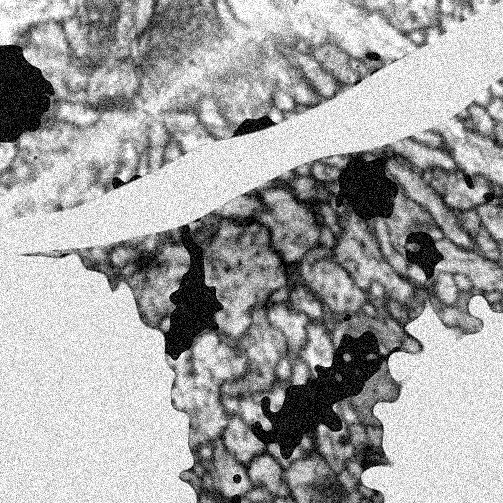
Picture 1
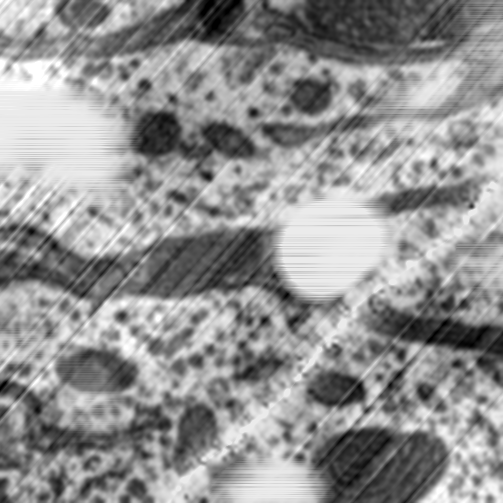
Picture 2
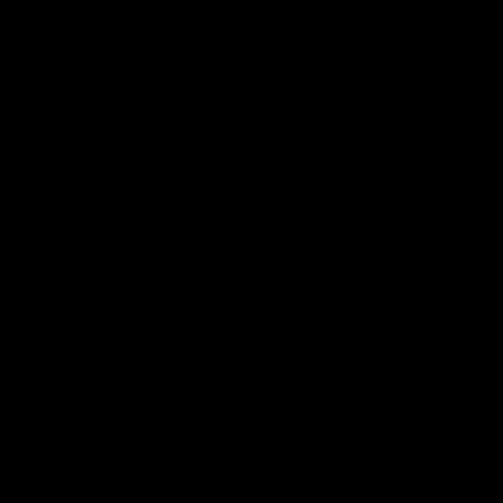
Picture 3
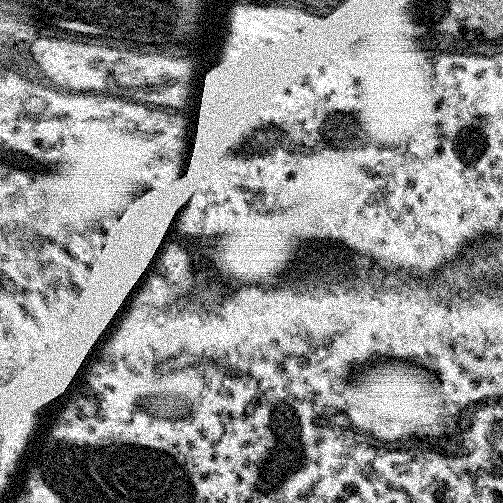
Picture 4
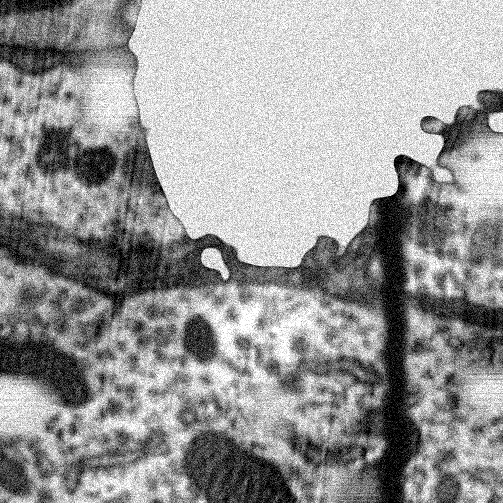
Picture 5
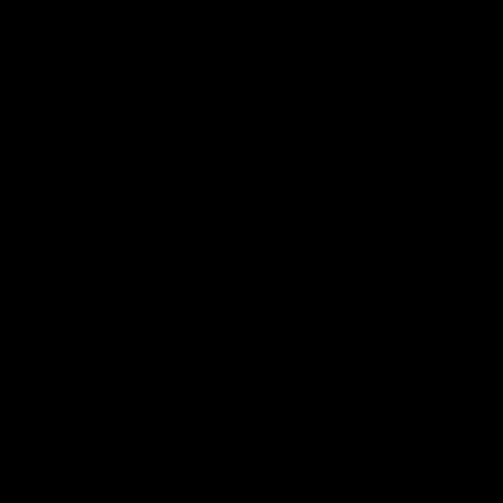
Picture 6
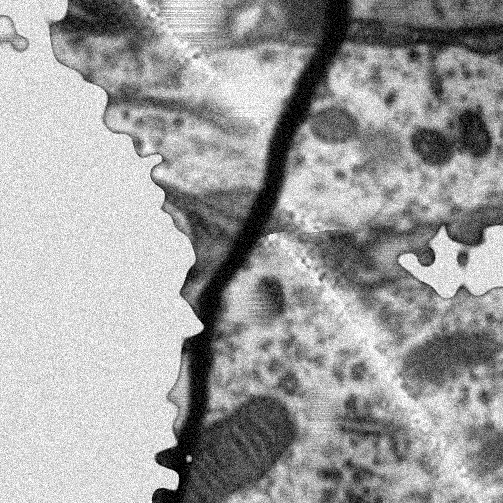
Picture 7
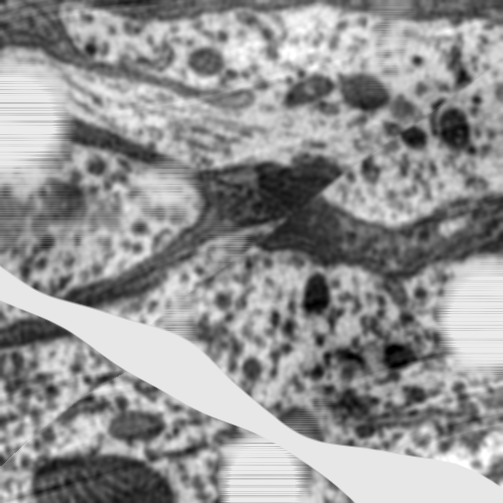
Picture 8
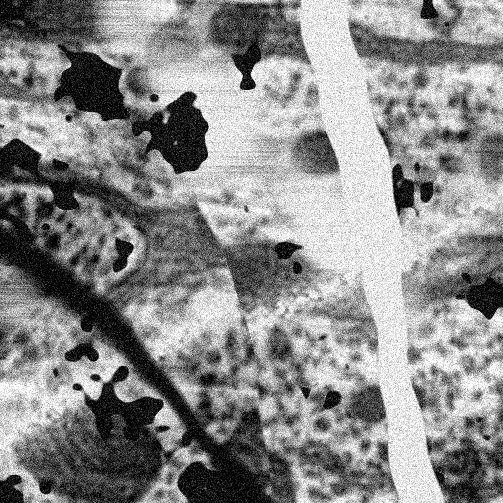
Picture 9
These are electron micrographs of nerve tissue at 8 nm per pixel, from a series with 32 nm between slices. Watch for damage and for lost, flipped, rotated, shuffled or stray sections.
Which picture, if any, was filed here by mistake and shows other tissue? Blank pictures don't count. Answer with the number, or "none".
1

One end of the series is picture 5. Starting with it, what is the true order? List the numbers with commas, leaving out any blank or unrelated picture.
5, 7, 8, 9, 2, 4

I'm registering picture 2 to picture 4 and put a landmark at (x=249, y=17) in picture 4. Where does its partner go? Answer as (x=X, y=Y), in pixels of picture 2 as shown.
(x=209, y=54)

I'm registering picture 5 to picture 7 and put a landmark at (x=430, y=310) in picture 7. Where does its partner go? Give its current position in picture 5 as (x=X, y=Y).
(x=57, y=321)

